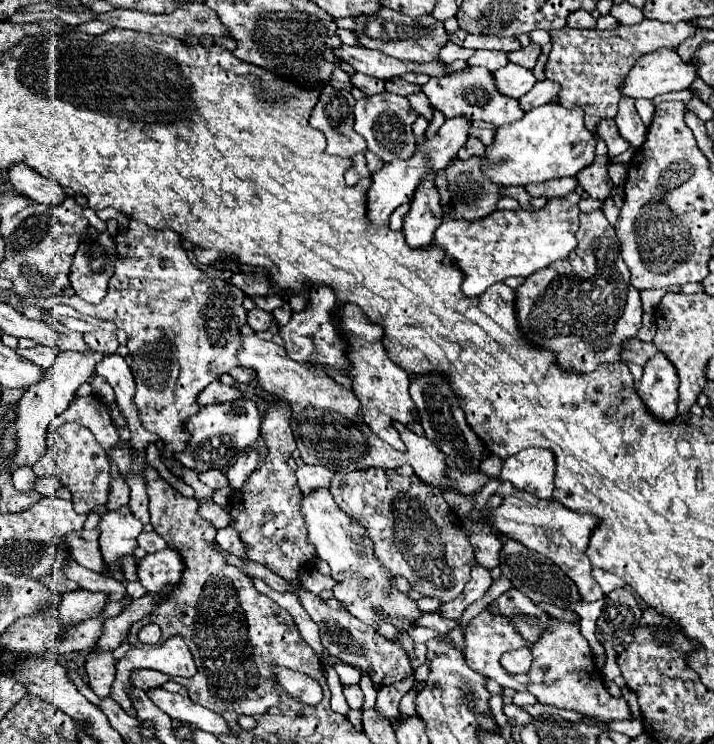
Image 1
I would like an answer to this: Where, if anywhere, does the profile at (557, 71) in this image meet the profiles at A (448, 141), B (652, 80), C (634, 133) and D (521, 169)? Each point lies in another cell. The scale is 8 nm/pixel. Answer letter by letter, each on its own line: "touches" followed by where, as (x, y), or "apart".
A: apart
B: touches (636, 62)
C: touches (617, 107)
D: touches (584, 122)

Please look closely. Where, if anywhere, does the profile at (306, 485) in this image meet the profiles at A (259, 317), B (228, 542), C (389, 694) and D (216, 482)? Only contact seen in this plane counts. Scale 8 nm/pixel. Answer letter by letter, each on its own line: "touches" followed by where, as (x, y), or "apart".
A: apart
B: apart
C: apart
D: apart

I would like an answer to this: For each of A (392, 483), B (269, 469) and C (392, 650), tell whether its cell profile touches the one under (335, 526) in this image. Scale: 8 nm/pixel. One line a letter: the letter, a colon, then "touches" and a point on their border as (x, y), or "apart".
A: touches (364, 529)
B: touches (306, 527)
C: touches (360, 620)

